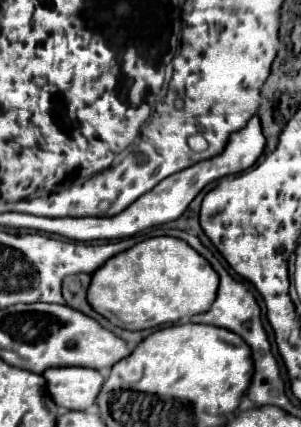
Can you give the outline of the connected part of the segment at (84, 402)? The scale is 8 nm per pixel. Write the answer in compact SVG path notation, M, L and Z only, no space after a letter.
M50 368L44 372L52 400L64 410L86 410L96 404L104 376L92 368Z

